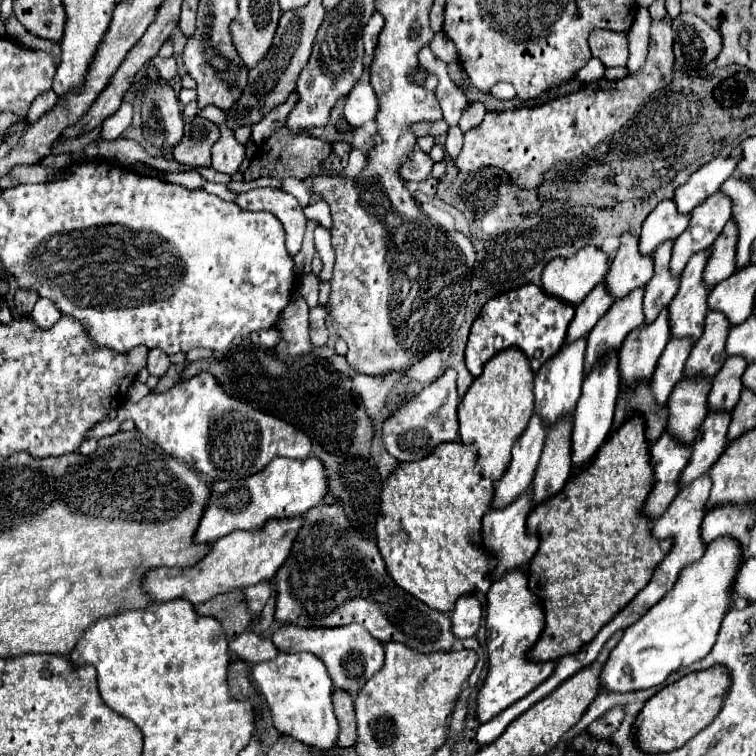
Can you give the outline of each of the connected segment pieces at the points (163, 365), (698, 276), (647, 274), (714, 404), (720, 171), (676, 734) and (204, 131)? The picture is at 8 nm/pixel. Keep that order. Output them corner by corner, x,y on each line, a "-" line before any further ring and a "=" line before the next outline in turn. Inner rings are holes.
150,350
146,368
148,368
148,372
150,372
152,376
162,378
162,376
166,374
168,366
170,366
170,360
168,360
168,356
166,356
162,350
=
700,250
688,260
688,266
682,272
680,290
668,306
672,336
690,336
692,340
698,340
704,330
710,288
704,284
702,274
708,258
710,250
=
624,232
620,236
620,248
606,274
608,292
616,300
624,298
634,288
648,284
648,278
652,278
652,270
654,270
652,256
640,254
638,240
640,238
634,232
=
730,356
716,378
712,380
712,390
708,394
710,410
734,410
742,392
742,374
748,362
742,356
=
718,156
712,162
704,164
700,170
696,170
690,176
690,180
676,190
674,202
676,202
678,210
682,214
688,214
698,204
708,200
732,176
736,166
738,166
738,158
734,158
734,156
=
712,666
710,670
692,672
680,678
678,682
668,684
642,708
636,720
638,744
650,754
682,748
692,736
704,730
718,716
724,704
724,694
728,692
730,684
732,676
724,666
=
194,116
184,126
182,140
170,150
174,160
188,166
210,166
210,148
220,136
218,126
212,122
200,122
200,116

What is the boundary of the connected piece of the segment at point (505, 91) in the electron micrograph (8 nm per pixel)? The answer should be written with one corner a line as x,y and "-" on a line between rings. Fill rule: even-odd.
496,82
494,86
492,86
492,96
494,98
500,98
500,100
512,100
514,96
516,96
516,92
514,92
514,86
508,82

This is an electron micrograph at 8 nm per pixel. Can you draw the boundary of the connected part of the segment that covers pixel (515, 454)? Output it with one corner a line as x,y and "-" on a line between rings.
534,414
528,422
528,428
520,434
520,438
512,446
512,462
496,484
492,502
494,508
508,506
532,484
544,442
546,442
544,420
538,414

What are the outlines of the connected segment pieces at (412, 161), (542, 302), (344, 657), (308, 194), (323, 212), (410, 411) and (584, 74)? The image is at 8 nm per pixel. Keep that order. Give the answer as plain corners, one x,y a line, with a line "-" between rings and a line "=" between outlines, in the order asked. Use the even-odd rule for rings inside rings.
416,146
412,150
412,154
408,156
408,160
400,166
398,172
400,172
400,178
406,180
406,182
410,182
410,180
422,182
422,180
426,180
430,176
432,164
434,164
432,158
426,152
422,152
420,146
=
526,284
510,292
498,294
490,298
488,304
484,304
480,316
472,324
472,332
466,346
466,366
472,376
480,376
484,364
494,354
498,354
504,348
516,346
528,356
528,362
536,372
548,358
552,358
552,354
560,350
572,318
574,318
574,306
546,294
536,284
=
284,624
272,636
274,646
280,652
310,652
318,656
338,690
360,692
360,688
384,666
384,646
364,626
342,626
342,628
300,628
=
286,178
282,188
288,190
292,196
296,196
302,204
310,204
310,200
312,200
312,188
298,178
=
320,200
320,202
314,202
310,206
304,208
304,214
308,214
308,218
316,218
320,220
320,224
326,228
326,230
332,230
332,216
330,216
330,206
328,202
=
446,370
434,384
426,386
420,394
410,398
390,420
384,422
384,446
400,462
414,462
430,456
440,444
456,442
458,418
456,418
458,394
456,394
456,370
=
594,57
590,59
590,62
588,62
584,68
580,68
580,72
576,72
576,74
574,74
574,78
576,78
576,80
580,80
580,82
600,80
602,76
604,76
604,64
602,64
602,62
598,62

